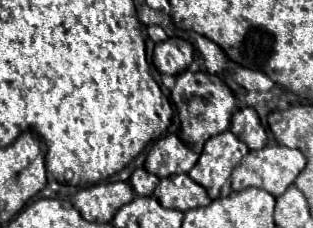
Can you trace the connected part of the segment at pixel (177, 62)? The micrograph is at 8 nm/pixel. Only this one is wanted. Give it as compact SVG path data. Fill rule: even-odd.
M168 38L166 42L158 42L154 48L154 66L162 74L178 76L194 60L194 46L182 38Z

